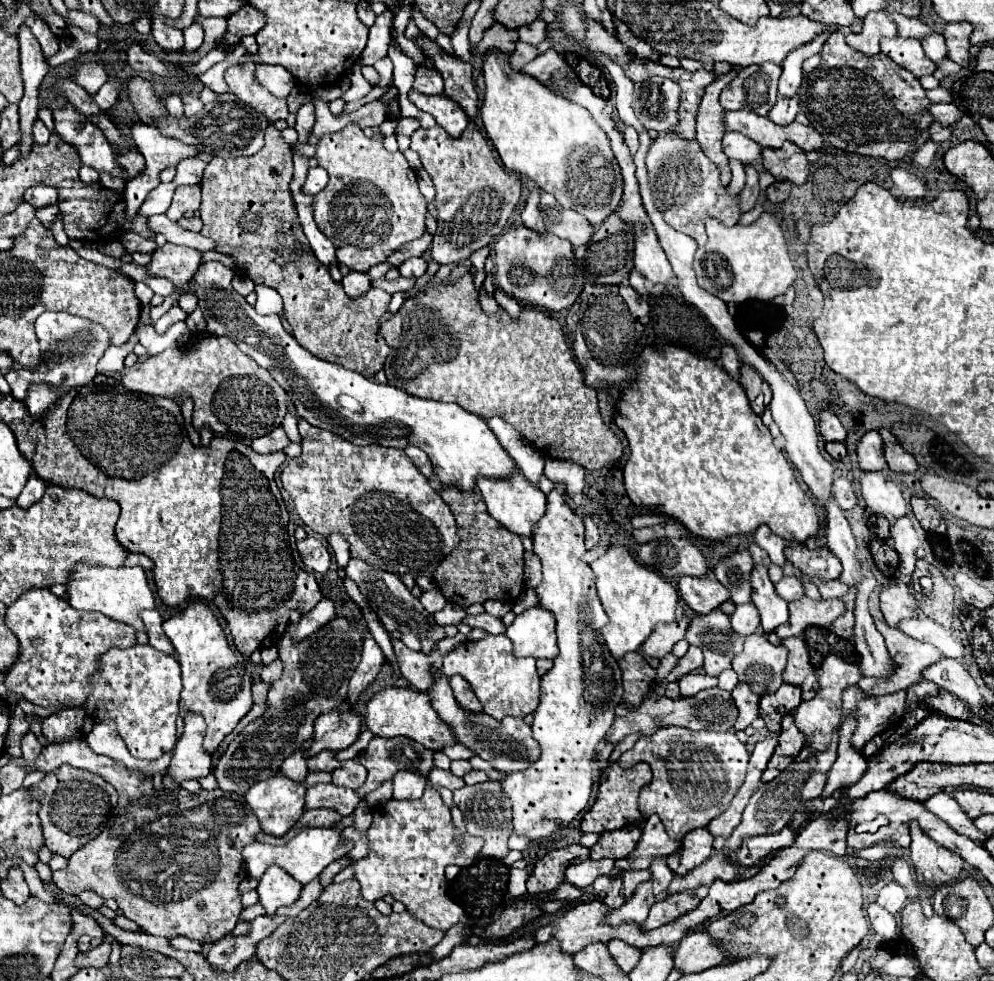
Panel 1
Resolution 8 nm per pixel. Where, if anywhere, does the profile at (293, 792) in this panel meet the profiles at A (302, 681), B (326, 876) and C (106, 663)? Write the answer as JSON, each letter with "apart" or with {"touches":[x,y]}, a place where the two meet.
{"A":{"touches":[261,780]},"B":"apart","C":"apart"}

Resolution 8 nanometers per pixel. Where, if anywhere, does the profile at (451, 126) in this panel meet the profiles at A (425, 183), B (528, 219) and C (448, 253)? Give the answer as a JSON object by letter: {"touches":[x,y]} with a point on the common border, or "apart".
{"A":"apart","B":"apart","C":{"touches":[448,134]}}

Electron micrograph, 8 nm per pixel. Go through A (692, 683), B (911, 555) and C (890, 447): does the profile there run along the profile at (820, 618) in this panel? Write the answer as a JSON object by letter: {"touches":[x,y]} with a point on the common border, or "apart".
{"A":"apart","B":"apart","C":"apart"}

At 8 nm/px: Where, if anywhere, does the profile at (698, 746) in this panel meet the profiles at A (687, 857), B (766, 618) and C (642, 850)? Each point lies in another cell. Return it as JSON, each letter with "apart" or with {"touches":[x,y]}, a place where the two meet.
{"A":{"touches":[692,830]},"B":"apart","C":{"touches":[664,827]}}

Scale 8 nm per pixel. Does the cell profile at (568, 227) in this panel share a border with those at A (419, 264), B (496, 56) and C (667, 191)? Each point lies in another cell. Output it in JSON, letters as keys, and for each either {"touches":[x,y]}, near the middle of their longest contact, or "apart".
{"A":"apart","B":{"touches":[568,208]},"C":"apart"}

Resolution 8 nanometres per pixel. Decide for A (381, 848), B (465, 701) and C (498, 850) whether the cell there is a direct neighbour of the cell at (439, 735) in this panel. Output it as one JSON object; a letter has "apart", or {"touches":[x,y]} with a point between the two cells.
{"A":"apart","B":"apart","C":"apart"}

